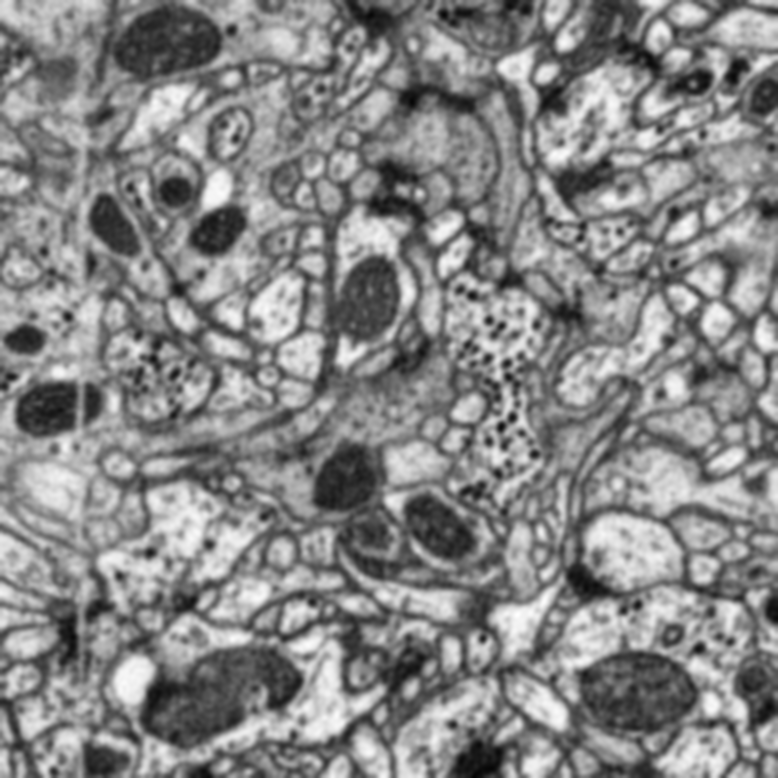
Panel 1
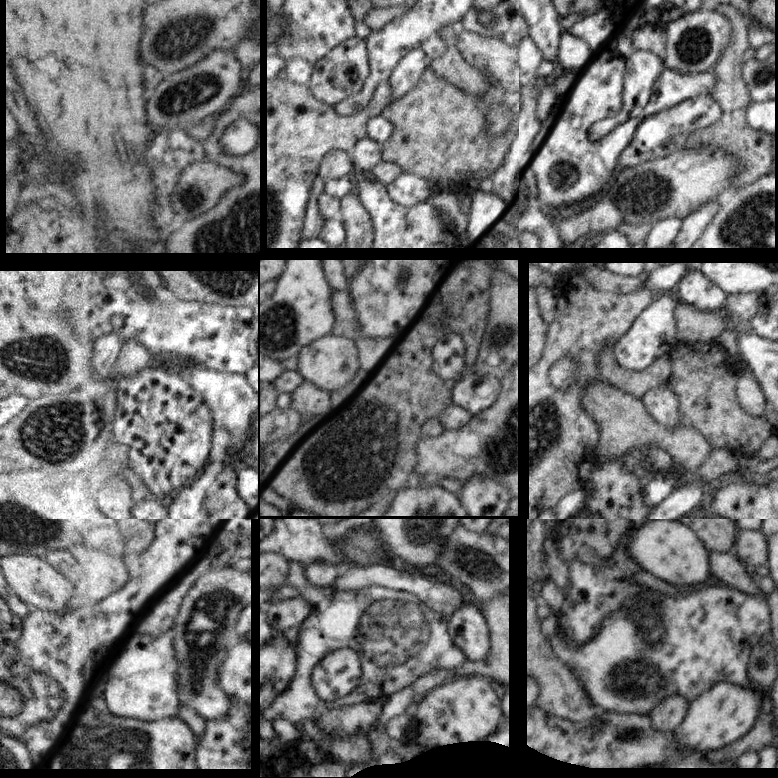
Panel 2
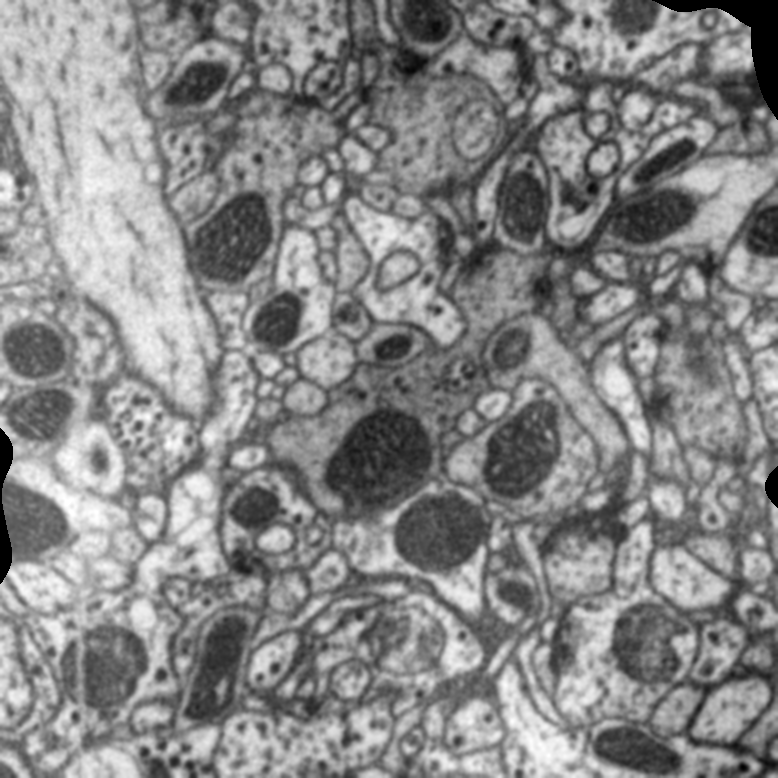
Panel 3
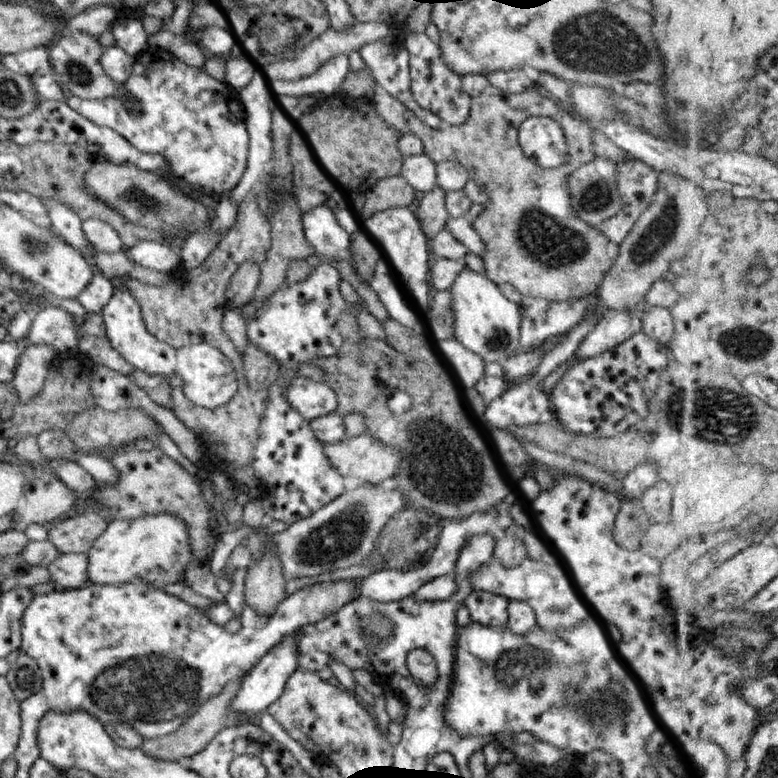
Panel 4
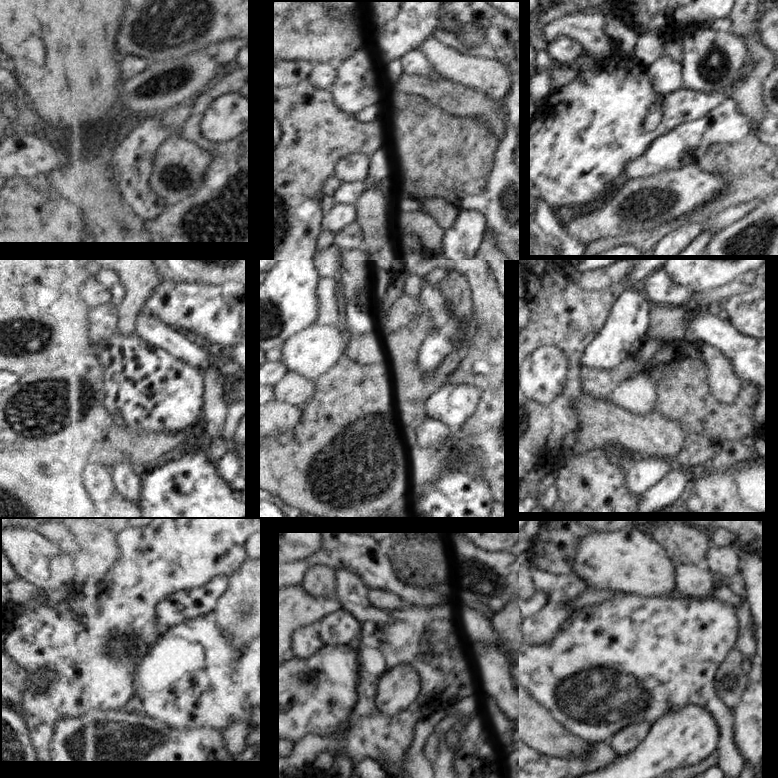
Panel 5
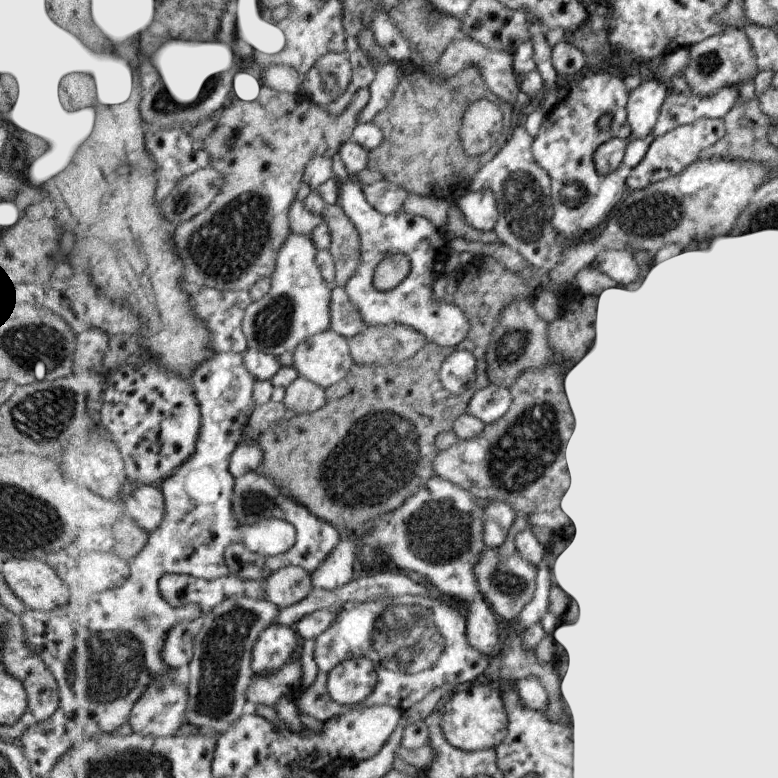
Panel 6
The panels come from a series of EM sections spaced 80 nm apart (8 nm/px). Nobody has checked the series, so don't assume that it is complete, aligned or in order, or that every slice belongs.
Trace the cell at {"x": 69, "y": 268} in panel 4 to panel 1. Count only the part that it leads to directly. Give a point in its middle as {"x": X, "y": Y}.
{"x": 711, "y": 279}

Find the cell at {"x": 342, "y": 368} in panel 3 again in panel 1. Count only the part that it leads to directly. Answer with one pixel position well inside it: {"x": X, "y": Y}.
{"x": 304, "y": 357}

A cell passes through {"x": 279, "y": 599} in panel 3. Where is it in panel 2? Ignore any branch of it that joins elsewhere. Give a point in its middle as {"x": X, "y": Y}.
{"x": 269, "y": 571}

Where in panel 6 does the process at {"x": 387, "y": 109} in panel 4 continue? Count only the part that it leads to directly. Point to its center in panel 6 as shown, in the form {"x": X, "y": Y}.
{"x": 262, "y": 144}

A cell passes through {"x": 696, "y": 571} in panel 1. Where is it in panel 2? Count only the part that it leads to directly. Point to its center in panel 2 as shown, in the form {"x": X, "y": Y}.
{"x": 728, "y": 568}

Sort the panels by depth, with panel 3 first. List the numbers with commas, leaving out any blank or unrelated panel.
3, 6, 2, 5, 4, 1

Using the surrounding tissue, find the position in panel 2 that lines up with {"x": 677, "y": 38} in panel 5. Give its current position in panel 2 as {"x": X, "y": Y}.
{"x": 656, "y": 20}

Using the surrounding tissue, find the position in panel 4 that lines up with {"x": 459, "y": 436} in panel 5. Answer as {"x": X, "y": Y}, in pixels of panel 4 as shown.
{"x": 296, "y": 430}

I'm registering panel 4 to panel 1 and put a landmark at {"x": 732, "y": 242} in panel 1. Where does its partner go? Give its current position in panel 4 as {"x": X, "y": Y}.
{"x": 47, "y": 240}

